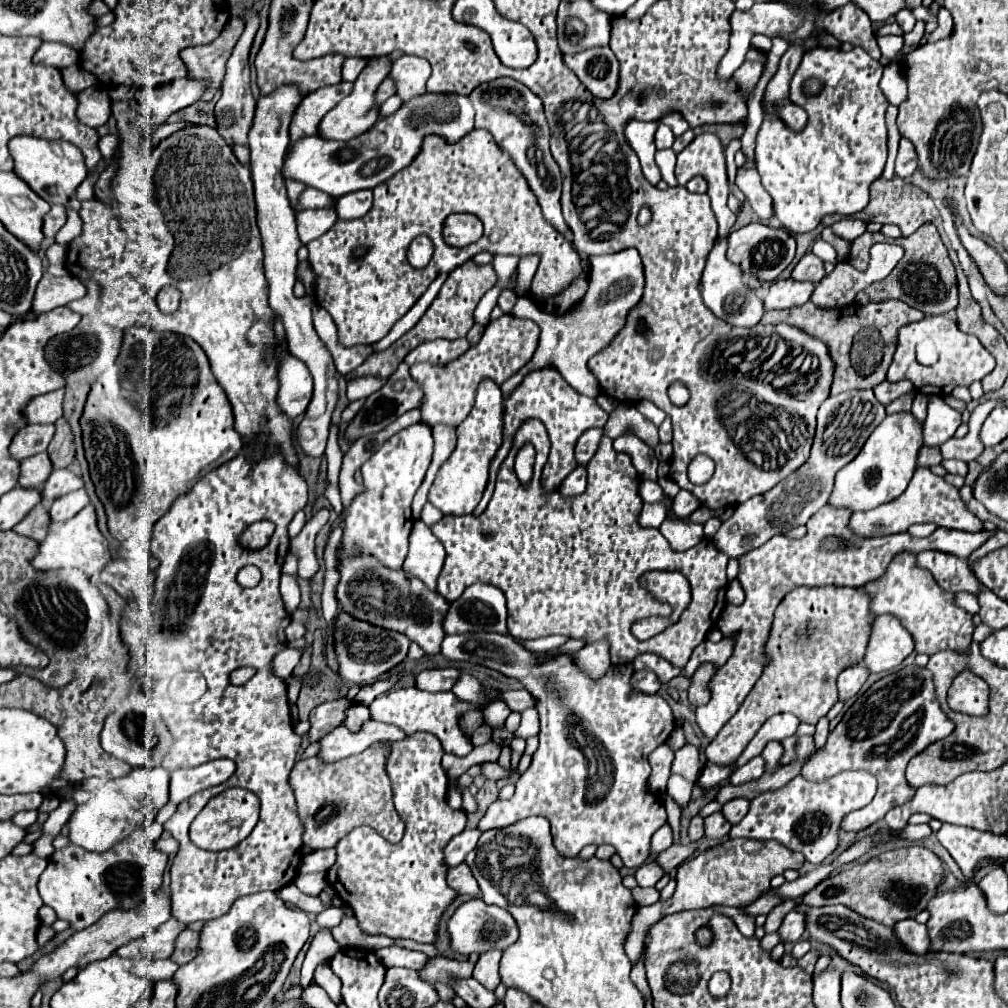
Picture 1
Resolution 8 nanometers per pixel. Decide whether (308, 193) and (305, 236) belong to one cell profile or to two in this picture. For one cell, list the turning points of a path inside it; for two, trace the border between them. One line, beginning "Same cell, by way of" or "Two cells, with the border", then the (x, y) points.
Two cells, with the border (296, 213), (301, 213), (305, 210), (310, 209), (332, 206), (335, 203)

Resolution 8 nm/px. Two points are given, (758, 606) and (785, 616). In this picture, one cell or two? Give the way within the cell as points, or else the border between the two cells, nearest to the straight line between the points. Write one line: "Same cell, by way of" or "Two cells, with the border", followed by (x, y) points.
Two cells, with the border (766, 667), (770, 662), (770, 658), (766, 653), (765, 646), (771, 633), (777, 606), (781, 603), (781, 600), (792, 589), (798, 587), (830, 585)

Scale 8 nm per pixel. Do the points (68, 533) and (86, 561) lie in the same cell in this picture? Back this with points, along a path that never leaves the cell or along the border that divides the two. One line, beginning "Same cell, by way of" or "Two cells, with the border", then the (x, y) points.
Same cell, by way of (83, 560)

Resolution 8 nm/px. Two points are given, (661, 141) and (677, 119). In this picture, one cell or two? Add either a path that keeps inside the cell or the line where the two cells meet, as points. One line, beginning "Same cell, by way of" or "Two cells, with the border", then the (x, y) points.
Two cells, with the border (660, 122), (666, 124), (673, 131), (673, 134), (676, 137)

